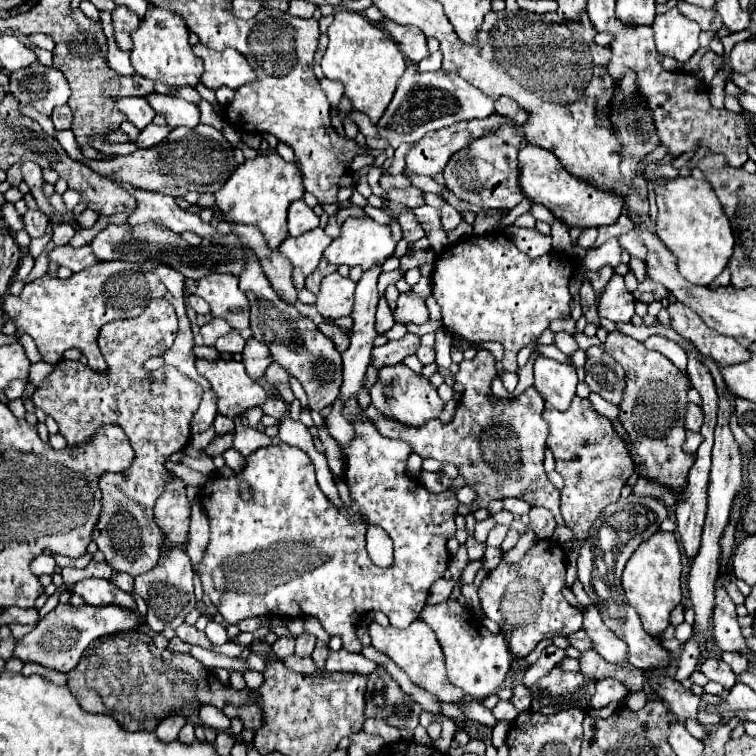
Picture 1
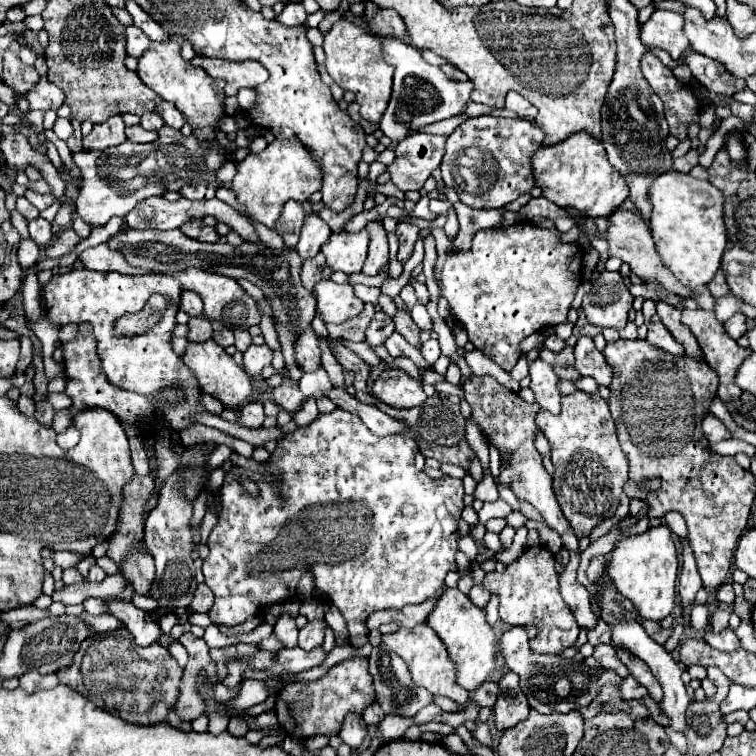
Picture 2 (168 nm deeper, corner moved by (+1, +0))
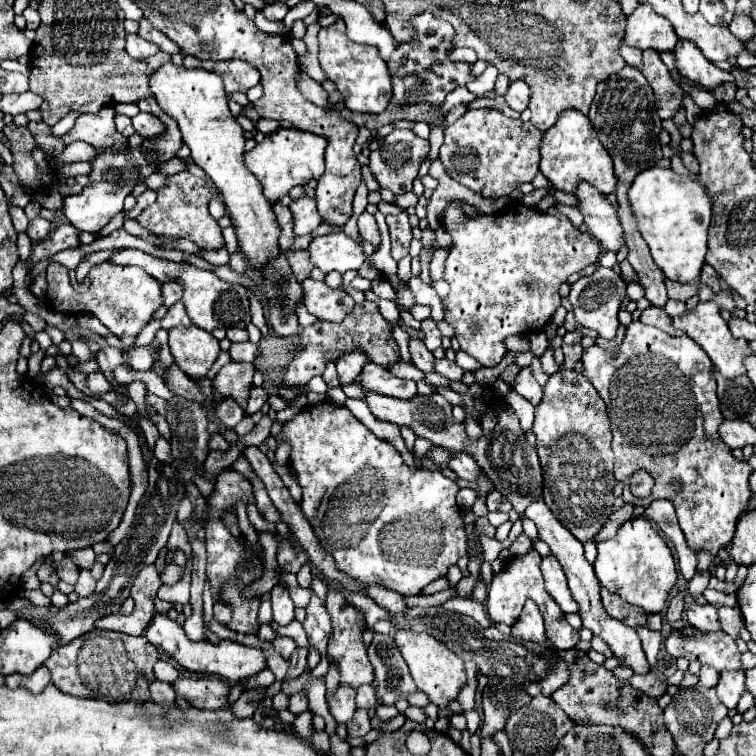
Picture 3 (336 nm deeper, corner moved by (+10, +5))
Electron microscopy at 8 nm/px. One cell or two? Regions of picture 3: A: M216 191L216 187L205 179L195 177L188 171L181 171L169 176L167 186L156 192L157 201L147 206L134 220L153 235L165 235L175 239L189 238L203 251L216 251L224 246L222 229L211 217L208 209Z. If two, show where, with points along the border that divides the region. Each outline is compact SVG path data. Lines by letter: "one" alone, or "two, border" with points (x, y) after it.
A: one

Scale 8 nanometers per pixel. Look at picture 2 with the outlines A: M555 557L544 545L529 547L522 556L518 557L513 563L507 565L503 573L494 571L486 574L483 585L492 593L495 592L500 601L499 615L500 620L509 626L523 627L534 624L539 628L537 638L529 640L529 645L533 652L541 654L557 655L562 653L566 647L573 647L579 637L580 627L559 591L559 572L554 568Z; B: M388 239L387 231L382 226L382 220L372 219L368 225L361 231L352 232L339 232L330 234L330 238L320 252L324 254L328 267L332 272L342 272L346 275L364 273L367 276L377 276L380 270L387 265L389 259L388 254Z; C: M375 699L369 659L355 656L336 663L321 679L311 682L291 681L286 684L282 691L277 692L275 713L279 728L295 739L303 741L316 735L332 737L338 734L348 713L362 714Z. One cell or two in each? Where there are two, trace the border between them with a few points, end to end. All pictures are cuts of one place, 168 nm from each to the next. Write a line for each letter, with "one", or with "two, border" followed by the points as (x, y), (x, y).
A: one
B: two, border (365, 228), (369, 242), (361, 272)
C: one

